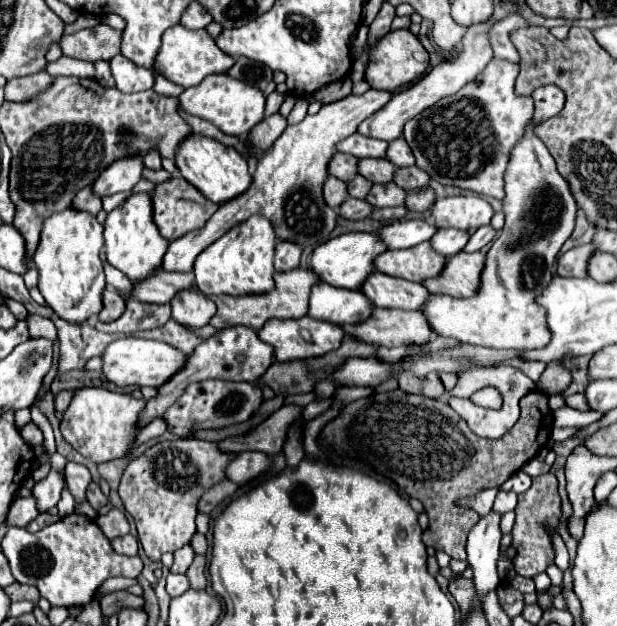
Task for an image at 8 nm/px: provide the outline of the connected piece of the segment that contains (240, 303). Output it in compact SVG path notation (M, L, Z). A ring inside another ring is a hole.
M295 268L295 272L277 272L275 274L275 292L267 296L215 296L217 314L211 318L211 326L217 330L231 326L247 326L253 330L261 330L263 324L271 318L277 320L299 320L309 312L309 294L321 278L309 268Z

